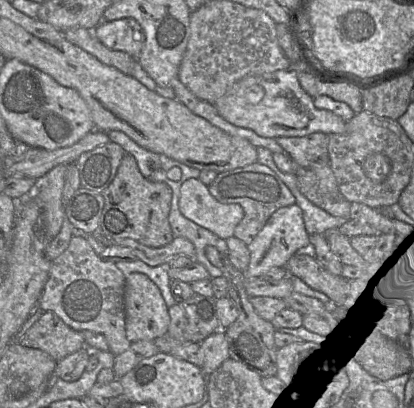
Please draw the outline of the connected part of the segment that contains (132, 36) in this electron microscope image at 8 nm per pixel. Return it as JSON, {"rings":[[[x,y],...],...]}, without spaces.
{"rings":[[[133,18],[101,21],[93,32],[107,48],[126,52],[137,60],[145,43],[144,30]]]}

